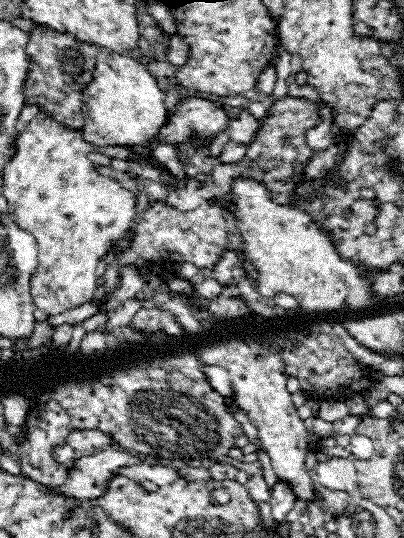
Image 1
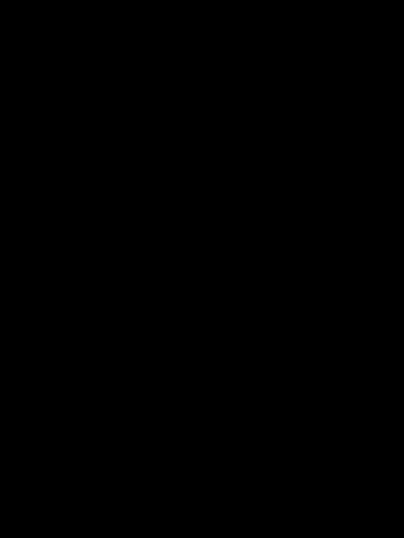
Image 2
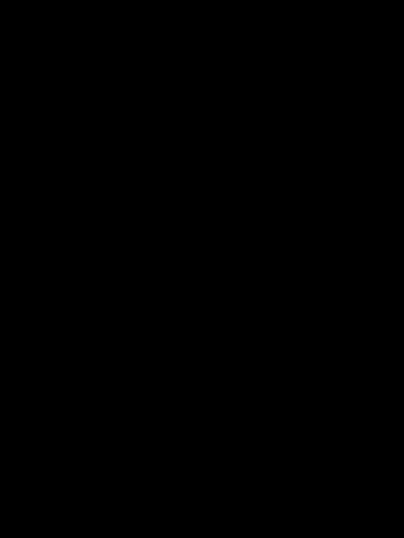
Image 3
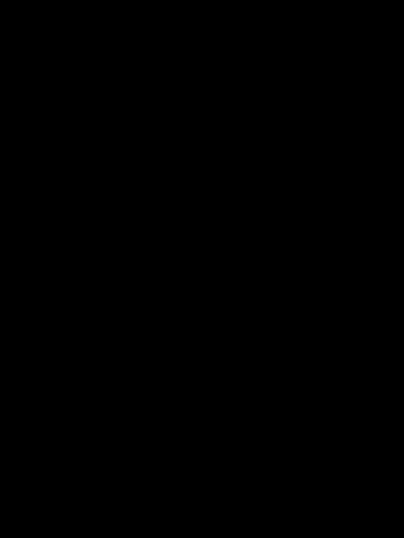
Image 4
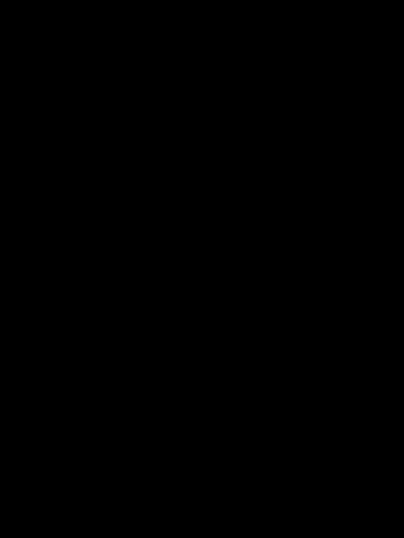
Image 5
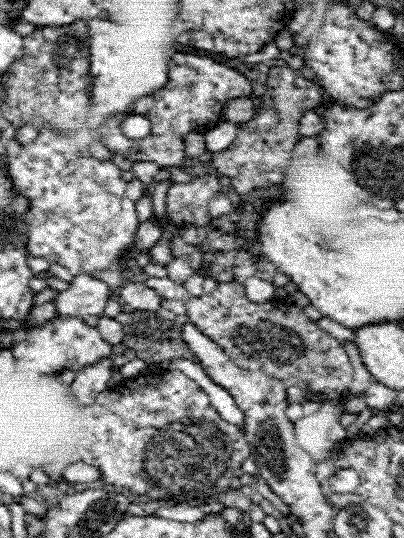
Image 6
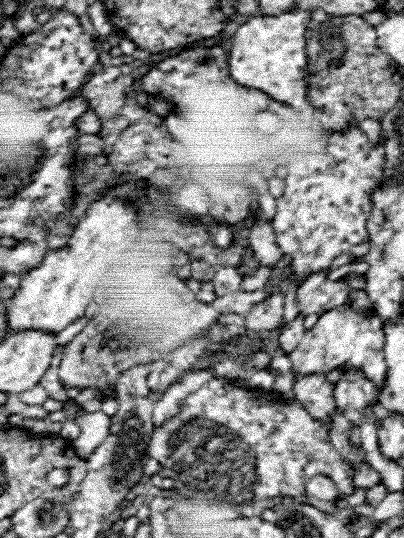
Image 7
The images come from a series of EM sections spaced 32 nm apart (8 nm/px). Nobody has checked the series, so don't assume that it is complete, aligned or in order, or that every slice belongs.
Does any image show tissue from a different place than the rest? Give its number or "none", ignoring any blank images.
none

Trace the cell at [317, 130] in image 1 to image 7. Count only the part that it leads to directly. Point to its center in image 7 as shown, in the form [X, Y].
[87, 123]

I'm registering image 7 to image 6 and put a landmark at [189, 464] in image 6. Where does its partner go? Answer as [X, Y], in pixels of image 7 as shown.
[212, 465]

